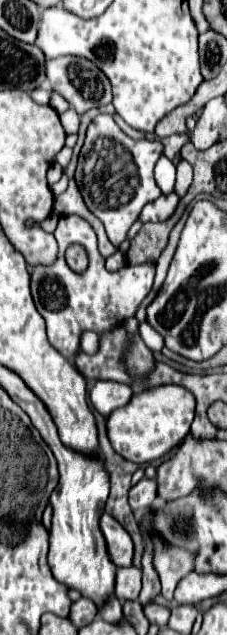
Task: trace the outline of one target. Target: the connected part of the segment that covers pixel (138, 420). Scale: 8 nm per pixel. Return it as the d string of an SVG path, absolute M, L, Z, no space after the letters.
M154 386L146 388L130 398L130 402L122 408L116 408L106 422L108 440L112 448L126 460L136 464L148 464L156 458L168 454L174 446L178 446L184 436L190 432L190 424L194 420L196 400L190 390L184 386Z

